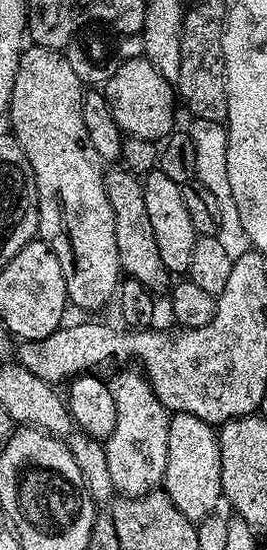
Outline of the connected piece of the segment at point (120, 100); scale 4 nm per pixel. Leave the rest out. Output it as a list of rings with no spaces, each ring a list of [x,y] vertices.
[[[137,57],[130,58],[127,62],[119,61],[117,63],[115,71],[112,72],[104,85],[106,103],[108,108],[112,108],[112,116],[116,120],[116,124],[122,129],[123,135],[140,136],[144,140],[157,143],[159,140],[166,139],[175,129],[174,102],[176,106],[176,90],[170,81],[164,76],[160,76],[160,72],[156,72],[156,68],[146,57]]]

